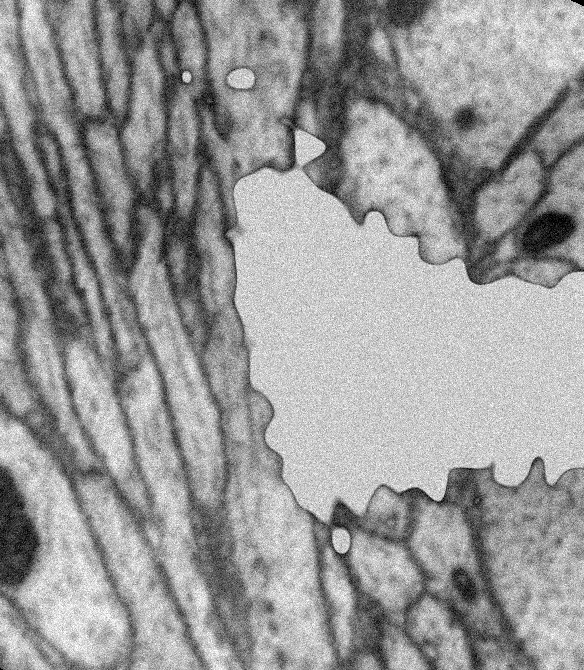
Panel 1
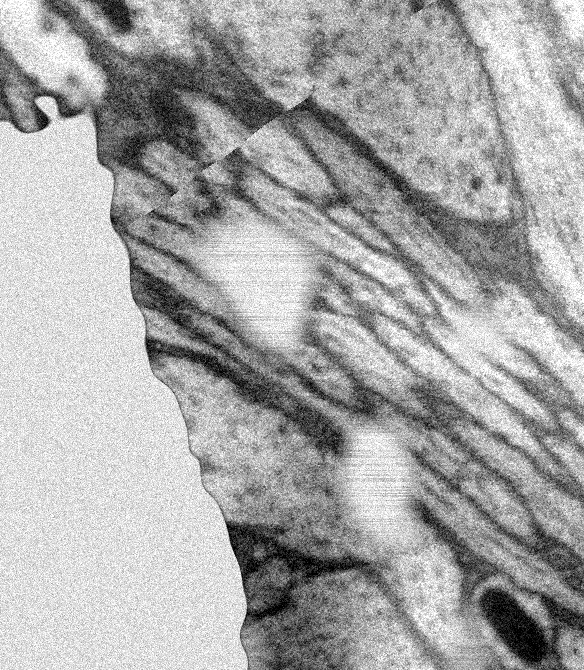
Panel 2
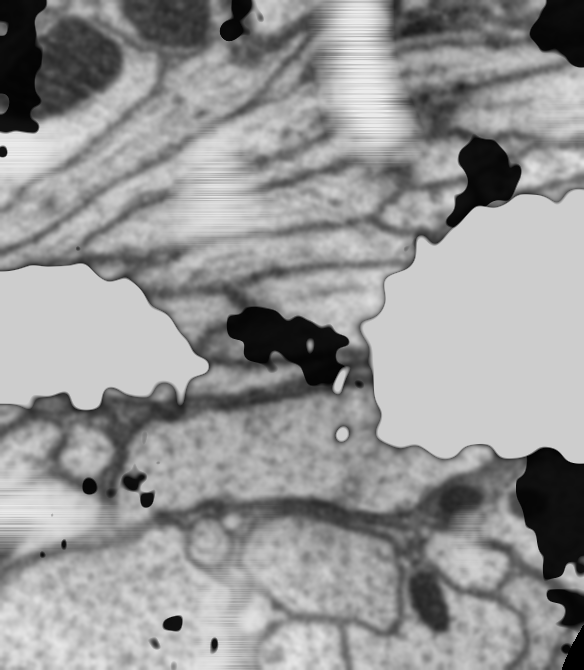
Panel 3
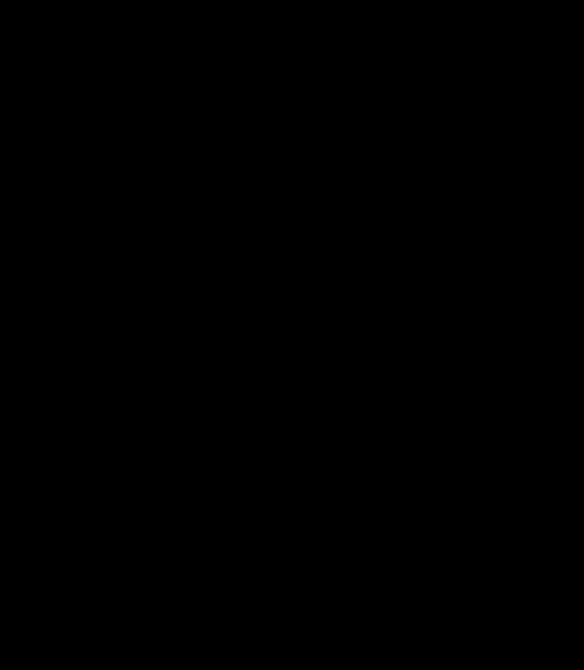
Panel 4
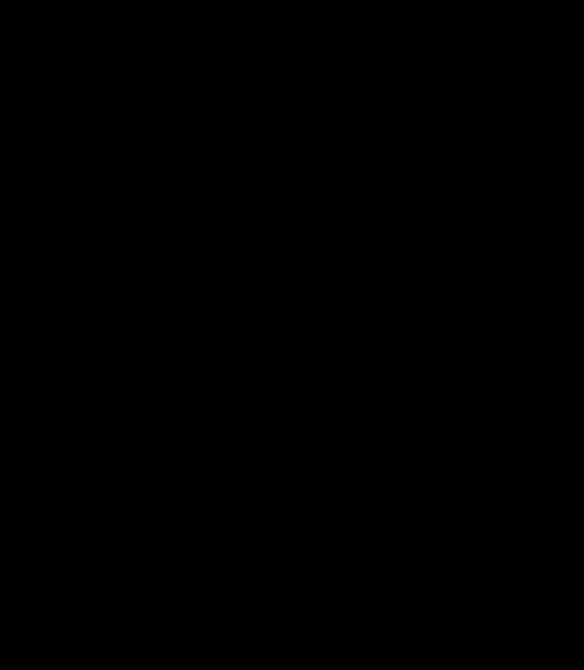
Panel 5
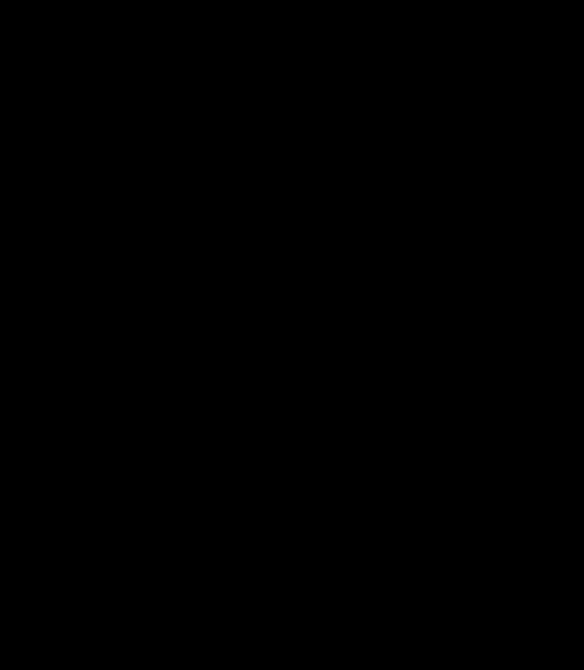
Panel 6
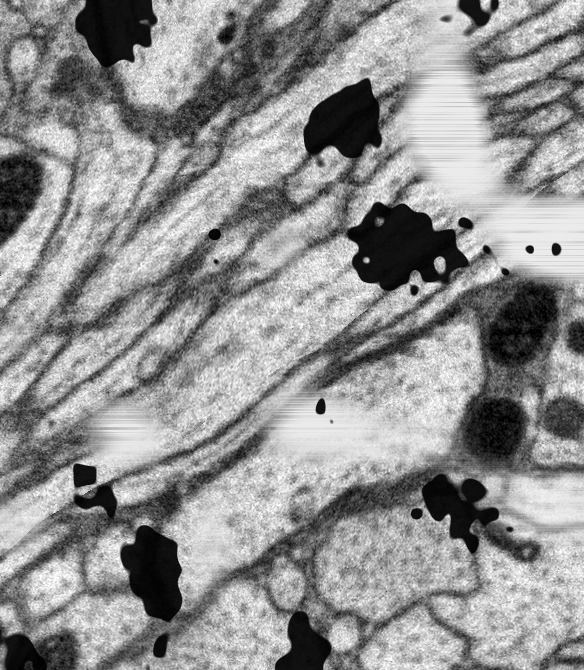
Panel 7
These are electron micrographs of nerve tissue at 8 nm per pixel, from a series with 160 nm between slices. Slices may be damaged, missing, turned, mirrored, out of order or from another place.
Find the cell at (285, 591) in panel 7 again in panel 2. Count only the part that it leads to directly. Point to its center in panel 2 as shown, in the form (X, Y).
(263, 590)

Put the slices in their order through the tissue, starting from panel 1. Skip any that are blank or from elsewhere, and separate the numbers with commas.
1, 3, 7, 2

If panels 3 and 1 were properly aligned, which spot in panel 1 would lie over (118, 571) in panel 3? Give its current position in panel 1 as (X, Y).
(520, 509)

